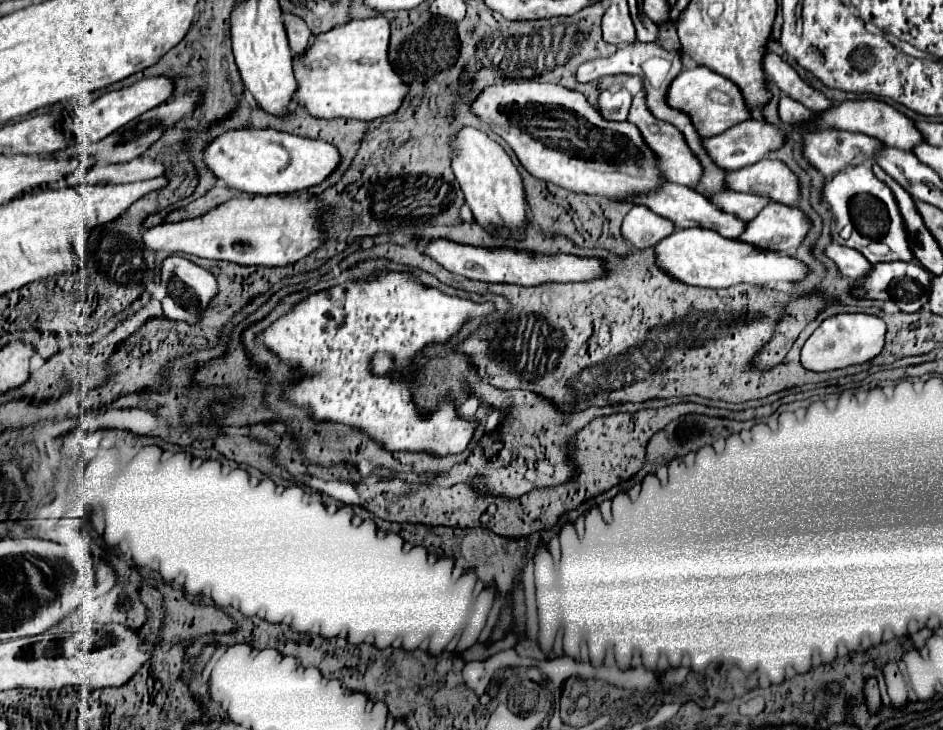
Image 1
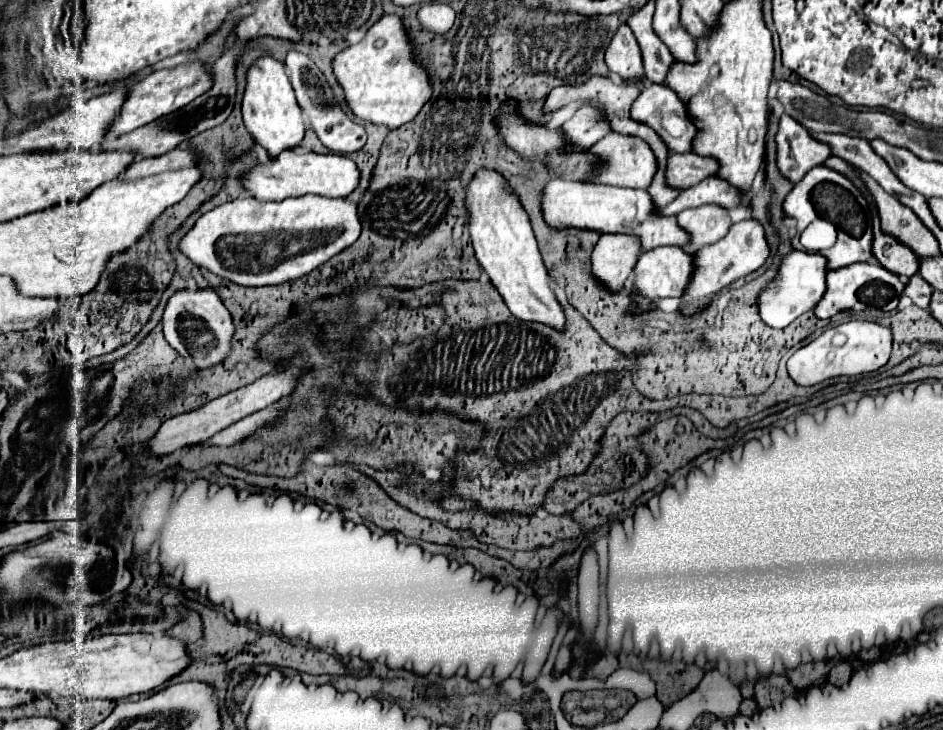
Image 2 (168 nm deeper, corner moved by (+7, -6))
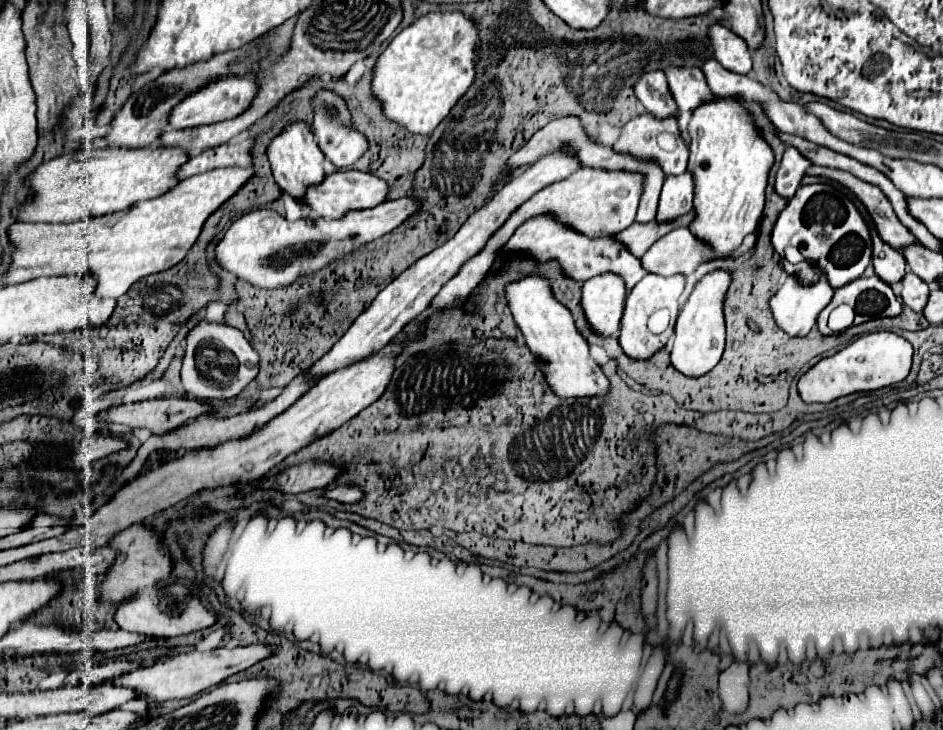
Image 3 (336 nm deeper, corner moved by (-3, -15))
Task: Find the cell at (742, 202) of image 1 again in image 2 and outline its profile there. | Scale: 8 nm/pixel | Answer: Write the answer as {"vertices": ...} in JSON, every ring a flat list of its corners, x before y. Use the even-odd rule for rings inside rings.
{"vertices":[[694,207,678,213,678,223,692,235,692,243,684,247,688,253,696,253,700,247,716,243,730,231,732,219,724,207]]}

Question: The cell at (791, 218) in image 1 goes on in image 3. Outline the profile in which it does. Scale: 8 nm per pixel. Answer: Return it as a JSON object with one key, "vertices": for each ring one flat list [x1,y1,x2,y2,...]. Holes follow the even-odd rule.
{"vertices":[[714,270,714,272,708,272,706,276,702,276,678,320,676,320,676,334,674,334,674,348,672,348,672,364,678,372,682,372,684,376,692,376,692,378,698,378,698,376,704,376,706,372,710,372,722,358,722,352,724,352,724,314,722,314,722,302,724,302,724,296,726,296,726,290,730,286,730,280,732,276,726,272,726,270]]}

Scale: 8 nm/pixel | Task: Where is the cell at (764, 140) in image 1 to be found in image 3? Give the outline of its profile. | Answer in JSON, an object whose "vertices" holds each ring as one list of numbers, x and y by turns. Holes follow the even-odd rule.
{"vertices":[[688,172,680,176,668,176,658,204,656,222,670,222,678,216,684,216,692,210,692,196,694,196,694,182]]}

